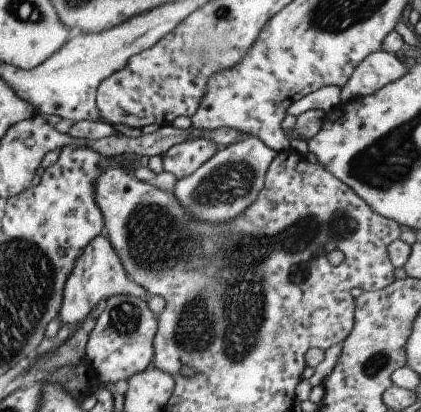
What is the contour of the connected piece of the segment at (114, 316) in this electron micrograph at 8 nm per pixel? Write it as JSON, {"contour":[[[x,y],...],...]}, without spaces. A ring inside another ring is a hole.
{"contour":[[[132,295],[111,296],[106,299],[103,312],[89,334],[85,361],[100,383],[128,380],[132,374],[138,374],[152,365],[156,331],[157,318],[148,308],[148,300]]]}

